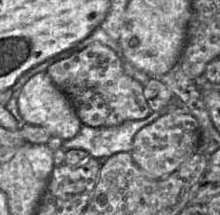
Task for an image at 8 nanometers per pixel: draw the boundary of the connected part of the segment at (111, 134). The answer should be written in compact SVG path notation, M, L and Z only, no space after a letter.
M171 102L164 110L151 112L145 119L129 120L117 126L90 127L82 124L78 134L72 139L52 137L46 145L53 151L59 147L65 151L82 149L93 158L107 159L119 152L131 152L136 133L168 111L186 110L184 106Z

